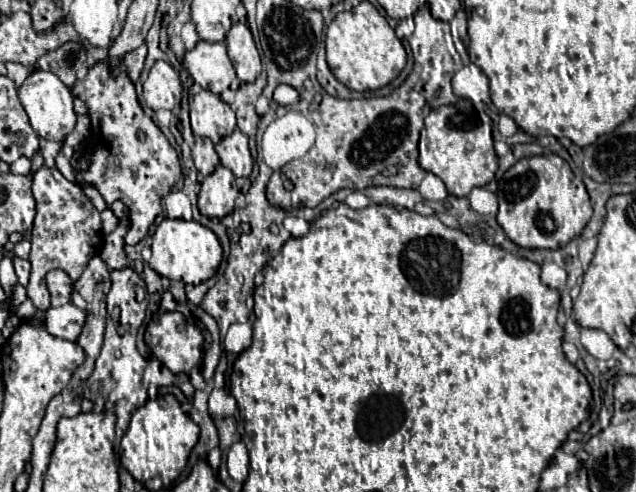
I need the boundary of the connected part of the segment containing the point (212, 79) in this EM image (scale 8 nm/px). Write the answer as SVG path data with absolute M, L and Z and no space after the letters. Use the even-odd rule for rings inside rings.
M198 41L198 45L184 55L182 65L194 83L206 91L212 91L214 95L220 95L236 79L234 65L226 53L224 43Z

